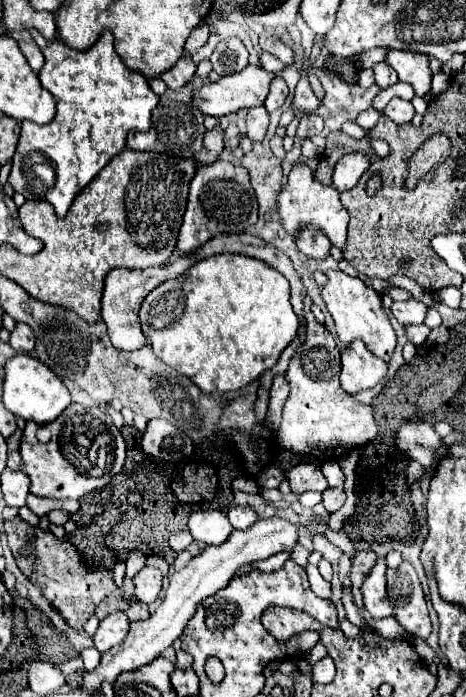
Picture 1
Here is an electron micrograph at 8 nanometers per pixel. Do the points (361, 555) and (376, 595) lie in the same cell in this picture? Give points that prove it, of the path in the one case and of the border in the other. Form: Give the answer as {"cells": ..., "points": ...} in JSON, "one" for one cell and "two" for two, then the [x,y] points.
{"cells":"two","points":[[363,607],[360,586],[379,558]]}

